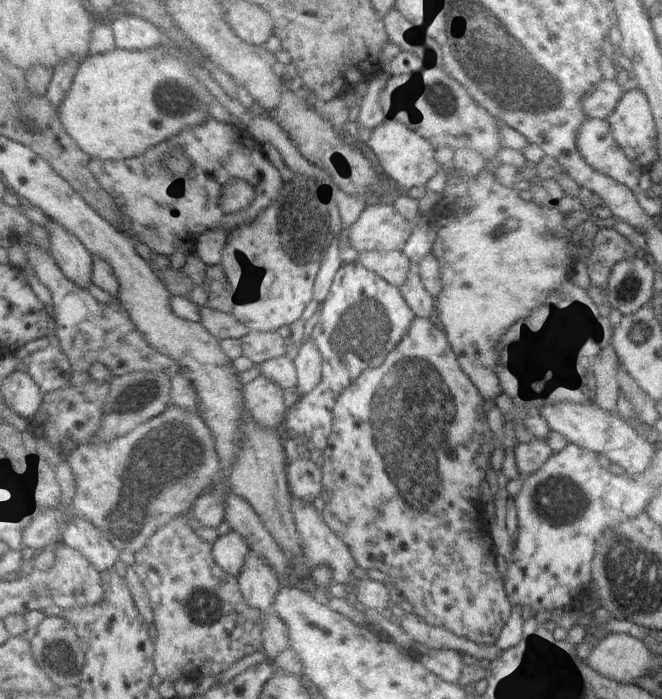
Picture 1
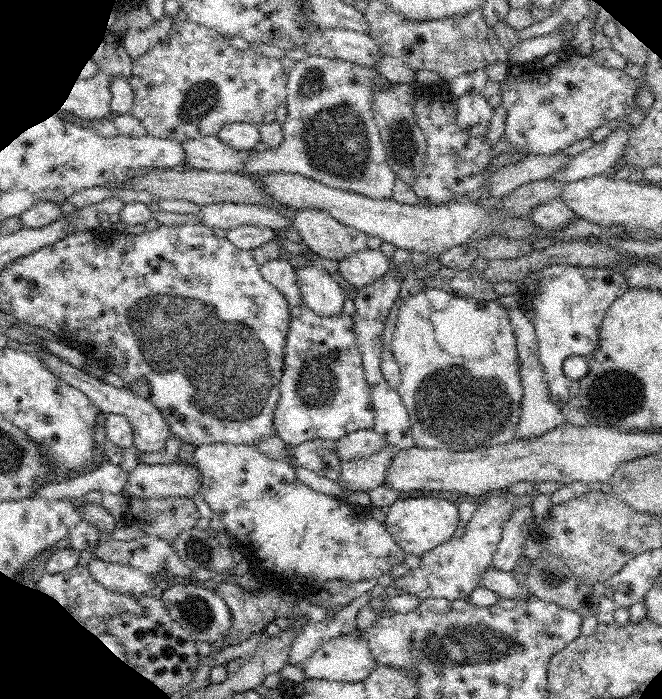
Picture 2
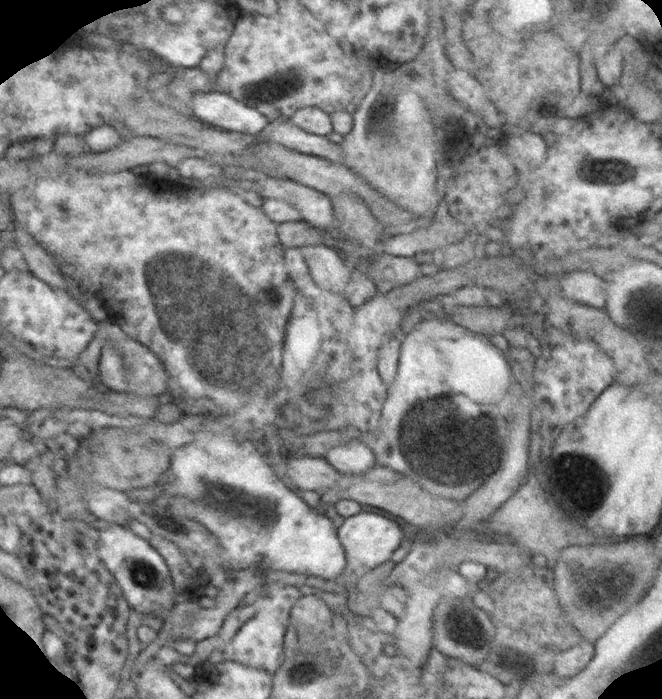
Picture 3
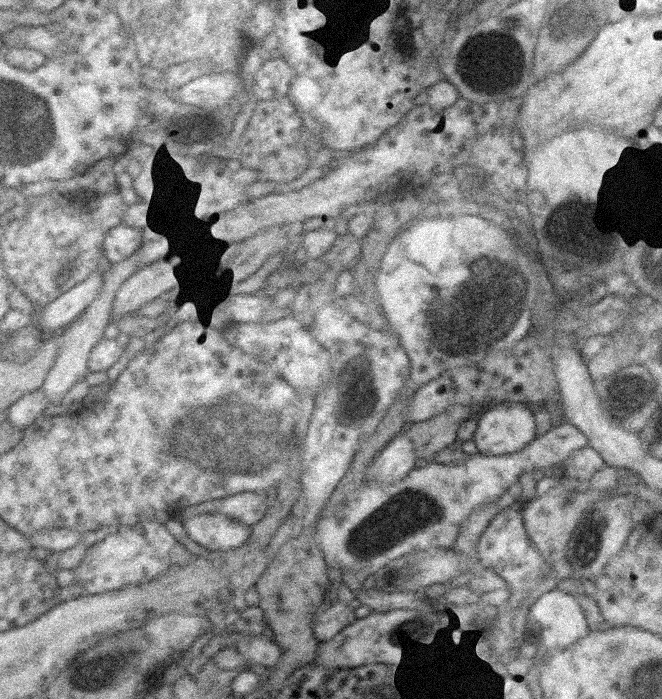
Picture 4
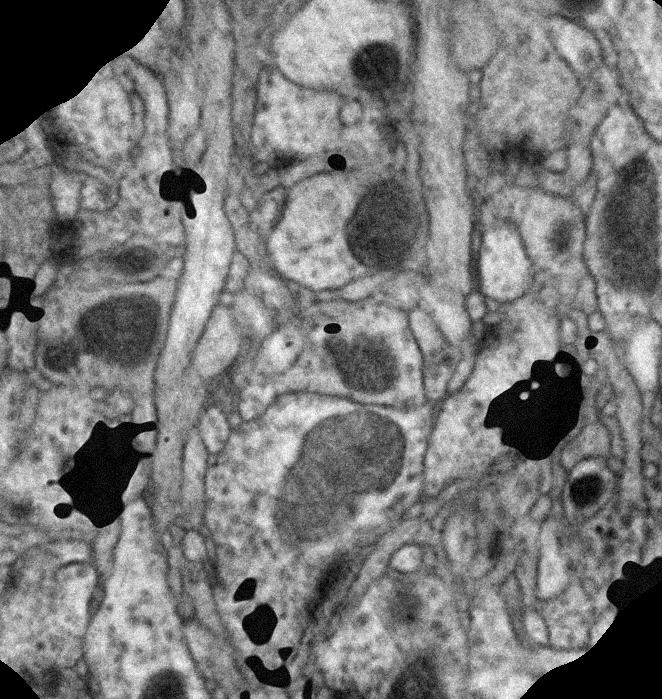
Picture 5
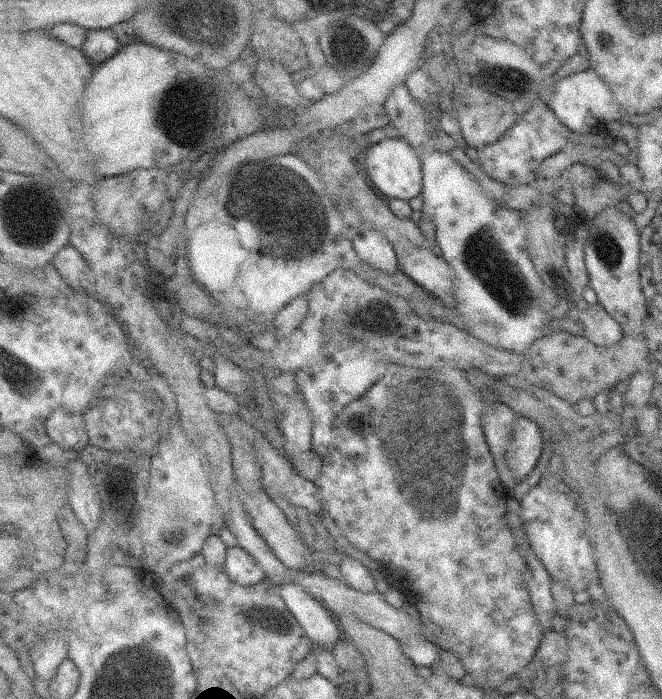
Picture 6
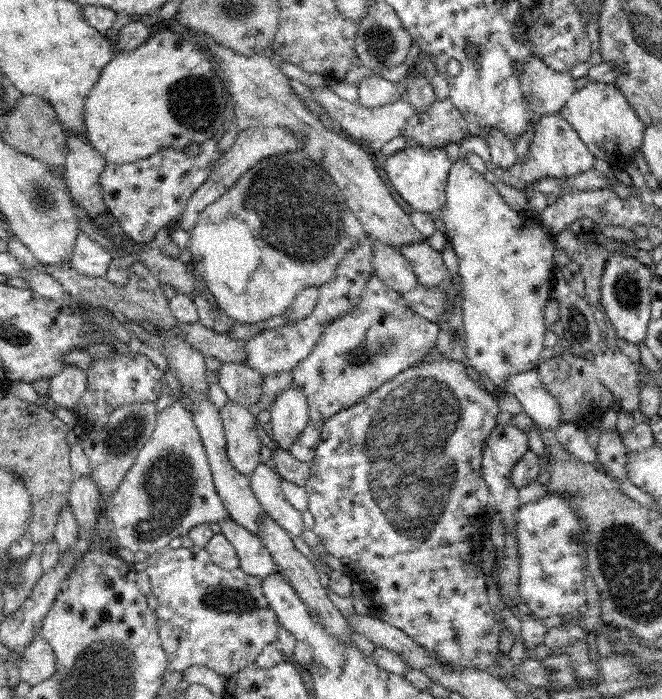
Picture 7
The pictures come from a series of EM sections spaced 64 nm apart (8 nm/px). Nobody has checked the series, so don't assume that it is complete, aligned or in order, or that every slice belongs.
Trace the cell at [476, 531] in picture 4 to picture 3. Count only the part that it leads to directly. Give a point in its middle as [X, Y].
[239, 583]

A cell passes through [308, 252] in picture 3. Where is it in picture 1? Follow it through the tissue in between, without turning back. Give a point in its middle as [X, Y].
[310, 363]

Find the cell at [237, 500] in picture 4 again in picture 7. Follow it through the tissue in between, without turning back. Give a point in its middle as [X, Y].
[506, 446]

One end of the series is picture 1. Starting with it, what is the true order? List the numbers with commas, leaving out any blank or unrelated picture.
1, 5, 2, 7, 3, 6, 4

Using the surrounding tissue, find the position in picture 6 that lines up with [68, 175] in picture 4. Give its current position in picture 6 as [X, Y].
[180, 627]

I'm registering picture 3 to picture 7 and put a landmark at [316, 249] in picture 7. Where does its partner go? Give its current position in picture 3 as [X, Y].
[410, 421]

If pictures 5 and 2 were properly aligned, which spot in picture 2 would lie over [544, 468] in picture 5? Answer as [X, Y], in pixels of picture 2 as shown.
[216, 567]

